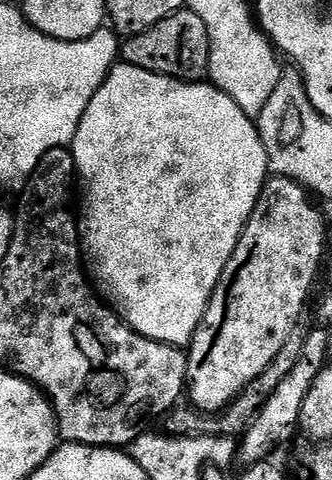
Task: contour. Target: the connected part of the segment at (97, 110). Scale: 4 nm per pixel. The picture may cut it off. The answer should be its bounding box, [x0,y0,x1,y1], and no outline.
[69,61,269,346]

